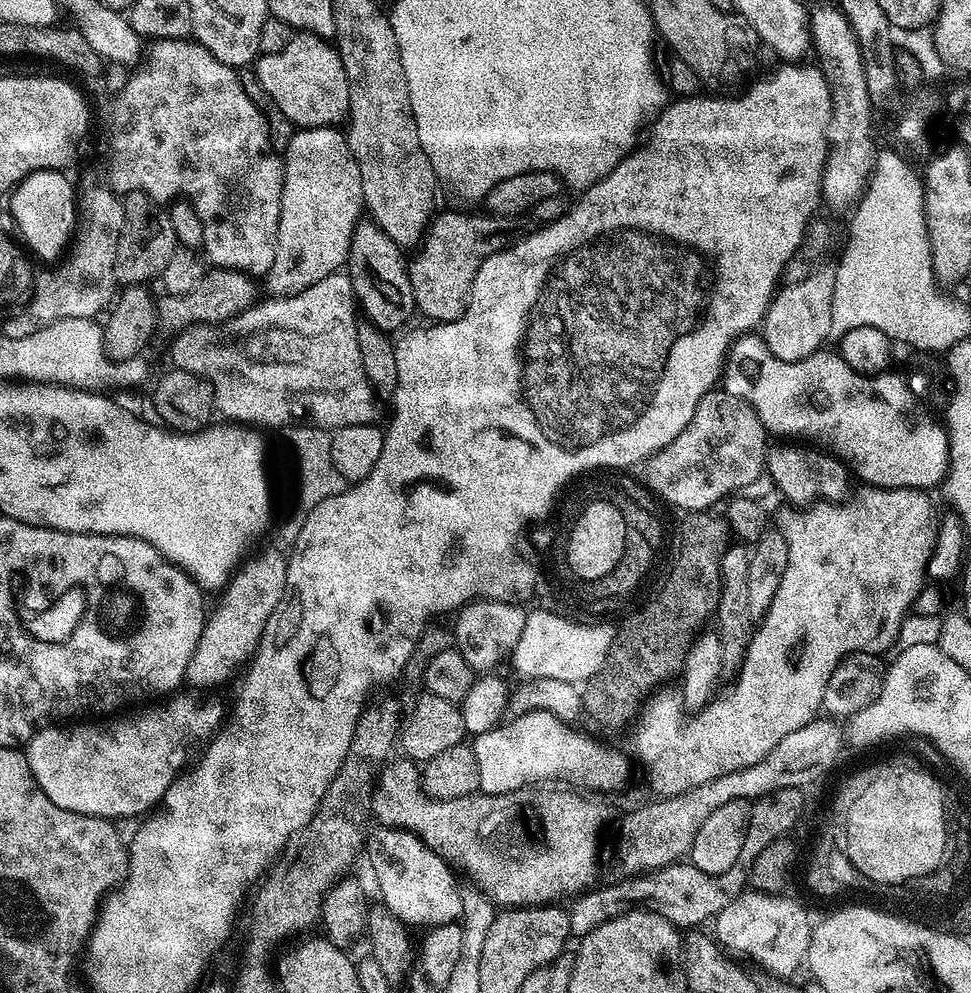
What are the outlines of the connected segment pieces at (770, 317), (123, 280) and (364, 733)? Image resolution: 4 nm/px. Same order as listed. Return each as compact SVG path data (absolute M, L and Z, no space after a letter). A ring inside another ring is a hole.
M817 270L797 284L781 287L762 321L762 339L770 354L782 362L798 362L825 347L824 339L833 335L830 314L834 302L835 271Z
M144 192L127 193L123 201L124 229L114 258L114 274L121 285L142 286L154 276L163 277L166 262L170 262L170 254L174 254L178 241L161 201L151 200Z
M392 700L369 703L356 719L348 757L326 790L316 817L289 840L287 848L259 885L256 936L261 945L308 928L312 923L315 925L326 894L349 875L348 867L365 847L366 832L360 829L360 823L369 819L376 777L385 761L393 755L392 747L397 747L401 727L402 712L400 716L400 708Z

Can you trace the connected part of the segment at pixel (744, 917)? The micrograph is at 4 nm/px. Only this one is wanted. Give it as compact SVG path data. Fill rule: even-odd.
M746 890L716 916L714 927L721 949L729 948L740 956L756 956L757 962L772 976L792 976L807 961L814 924L808 921L807 910L788 894Z

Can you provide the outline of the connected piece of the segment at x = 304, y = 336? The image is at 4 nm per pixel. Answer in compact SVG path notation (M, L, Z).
M338 271L293 296L261 299L222 324L187 325L172 344L172 360L176 363L173 365L181 372L200 376L210 385L216 399L215 411L219 415L221 412L228 422L260 426L256 424L282 415L284 404L297 404L312 415L313 425L324 429L371 424L376 420L376 408L372 405L374 393L362 370L355 327L349 324L348 328L348 312L340 305L340 295L347 293L349 288L347 275Z

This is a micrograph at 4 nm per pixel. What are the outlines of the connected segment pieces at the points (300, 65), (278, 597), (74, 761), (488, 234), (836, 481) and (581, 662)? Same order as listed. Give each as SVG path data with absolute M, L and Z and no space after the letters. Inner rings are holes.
M301 31L278 54L263 54L255 61L256 80L272 99L272 104L289 120L302 128L331 128L348 120L350 86L340 53L327 39L315 32Z
M276 546L241 559L223 589L220 606L205 619L202 638L192 655L187 679L193 680L197 689L210 690L214 684L226 683L232 676L232 668L255 653L270 614L284 601L287 569L285 553Z
M183 692L155 706L133 711L136 713L125 720L112 718L114 720L109 724L76 722L71 726L44 728L38 734L34 734L34 738L26 745L26 755L42 794L46 794L46 798L50 798L54 806L62 806L62 810L74 810L78 814L97 816L113 822L128 820L131 816L143 817L151 813L176 784L176 772L183 770L184 763L188 760L188 748L194 747L199 740L204 740L207 736L215 737L226 720L226 708L224 712L223 702L216 696L210 696L214 694Z
M440 212L433 215L418 247L416 257L407 261L408 277L414 294L416 312L429 316L432 322L456 320L464 312L468 291L476 271L486 258L490 258L513 239L507 219L492 214L471 216L468 212Z
M784 442L781 448L769 447L766 457L766 472L776 483L776 488L792 506L811 506L817 502L840 502L849 495L850 472L837 457L812 446L795 448L795 443Z
M536 610L529 611L526 615L526 626L518 638L515 648L511 649L512 664L520 676L525 676L525 681L534 680L561 680L573 686L587 682L595 672L603 666L612 645L615 629L611 623L581 624L556 613Z

